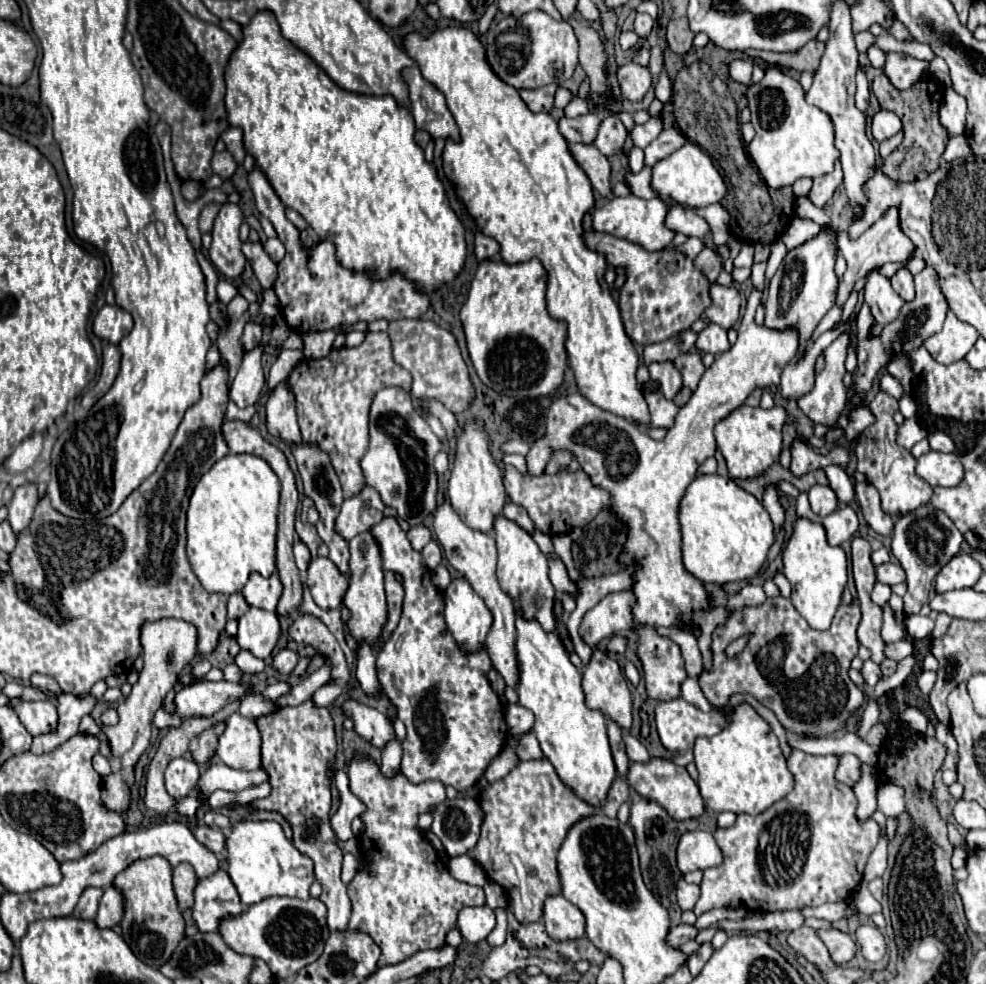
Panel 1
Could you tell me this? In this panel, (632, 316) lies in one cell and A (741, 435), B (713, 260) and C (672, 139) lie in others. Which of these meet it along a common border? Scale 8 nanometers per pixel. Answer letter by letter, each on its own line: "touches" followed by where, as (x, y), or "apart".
A: apart
B: touches (701, 270)
C: apart

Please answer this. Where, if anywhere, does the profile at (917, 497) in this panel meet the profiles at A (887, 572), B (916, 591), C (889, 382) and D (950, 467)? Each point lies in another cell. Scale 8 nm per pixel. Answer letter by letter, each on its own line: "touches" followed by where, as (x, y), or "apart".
A: apart
B: touches (912, 509)
C: touches (889, 394)
D: touches (921, 477)

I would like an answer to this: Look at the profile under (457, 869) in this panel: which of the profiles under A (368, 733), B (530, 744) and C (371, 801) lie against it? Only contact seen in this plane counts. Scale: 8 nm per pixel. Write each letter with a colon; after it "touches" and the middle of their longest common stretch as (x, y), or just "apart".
A: apart
B: apart
C: touches (460, 879)

